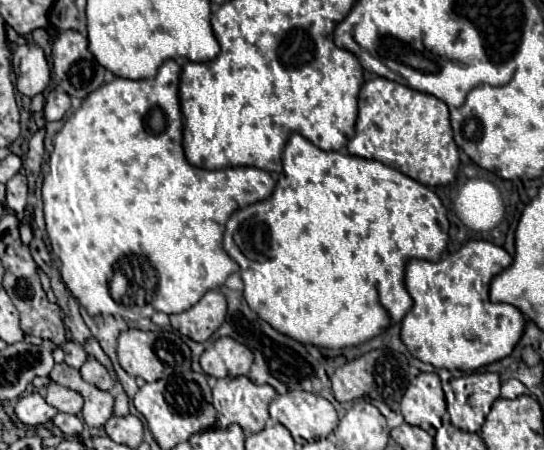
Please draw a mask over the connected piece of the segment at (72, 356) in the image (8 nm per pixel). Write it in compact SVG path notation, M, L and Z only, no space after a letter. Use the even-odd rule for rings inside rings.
M68 340L64 346L62 346L62 350L64 350L64 354L66 354L66 364L68 366L72 366L72 368L80 368L86 360L88 360L88 354L84 352L84 348L80 346L80 344L76 344L76 342L72 342L72 340Z

